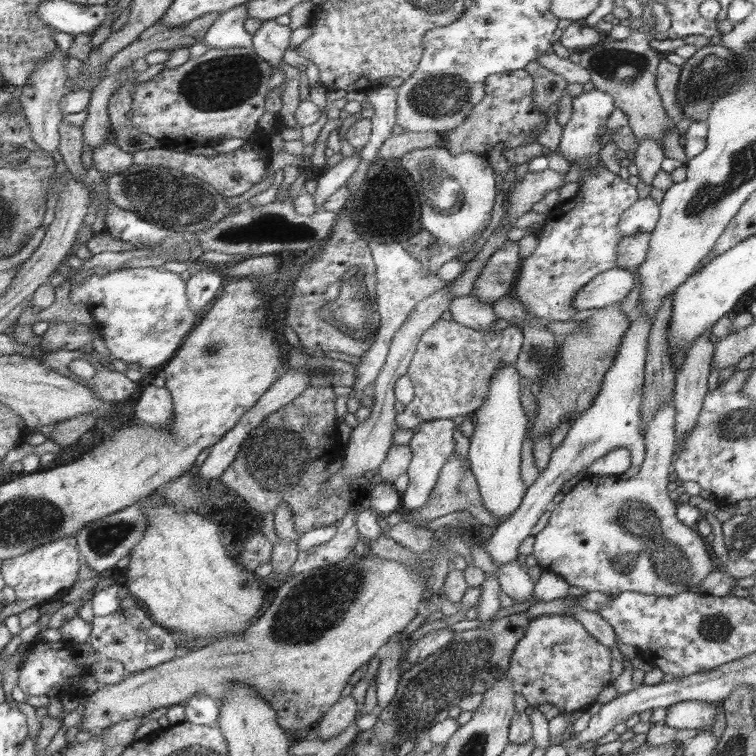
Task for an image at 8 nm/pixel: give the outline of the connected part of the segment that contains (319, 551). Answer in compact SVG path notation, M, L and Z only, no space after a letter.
M356 505L352 512L344 516L337 524L337 534L325 544L299 551L296 563L292 566L292 575L308 572L316 568L336 564L354 554L354 547L358 544L358 530L356 530Z

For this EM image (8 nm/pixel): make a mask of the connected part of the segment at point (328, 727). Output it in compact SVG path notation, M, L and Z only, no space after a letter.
M351 695L341 698L327 716L317 723L318 739L327 740L344 732L354 722L359 708Z

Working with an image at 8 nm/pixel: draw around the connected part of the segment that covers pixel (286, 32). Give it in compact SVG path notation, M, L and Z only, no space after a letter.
M275 20L262 21L262 27L253 35L255 55L270 62L276 74L272 75L272 88L276 88L286 80L284 71L279 67L284 53L290 48L292 28L280 26Z

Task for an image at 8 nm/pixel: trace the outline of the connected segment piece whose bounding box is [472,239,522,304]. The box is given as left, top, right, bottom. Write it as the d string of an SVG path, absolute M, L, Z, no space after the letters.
M508 239L492 253L475 280L472 296L493 304L508 295L517 277L522 258L518 255L518 241Z

